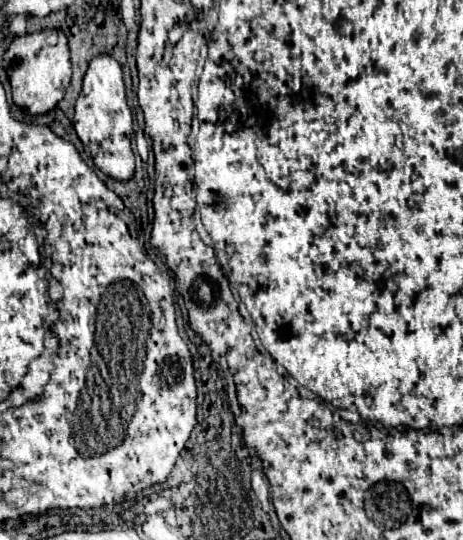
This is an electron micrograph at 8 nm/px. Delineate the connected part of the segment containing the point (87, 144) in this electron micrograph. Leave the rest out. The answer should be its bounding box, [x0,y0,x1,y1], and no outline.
[73,56,135,182]

